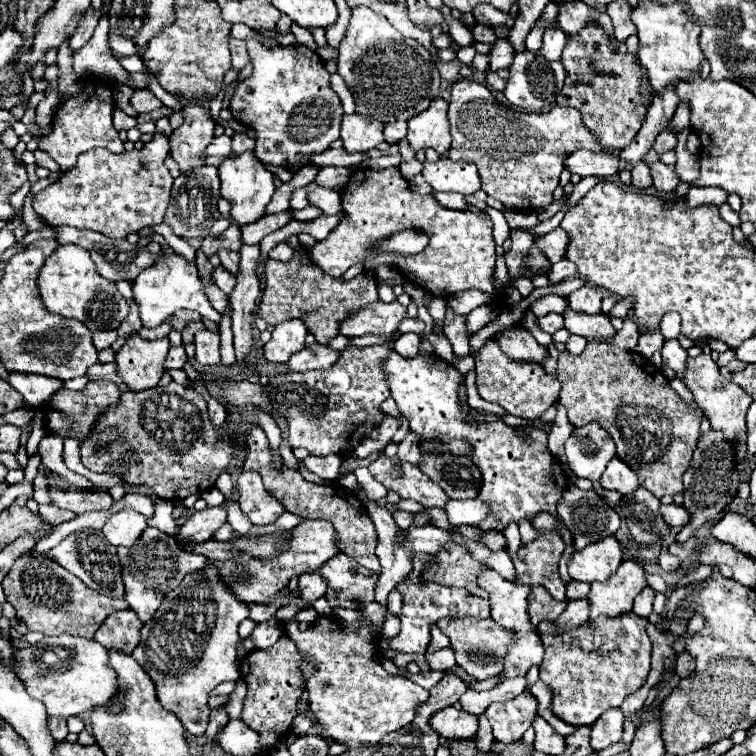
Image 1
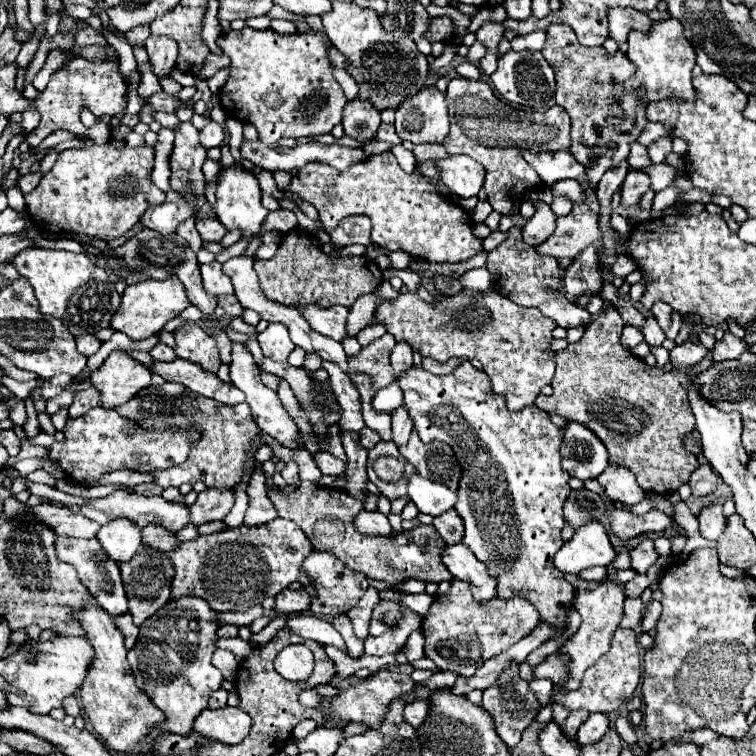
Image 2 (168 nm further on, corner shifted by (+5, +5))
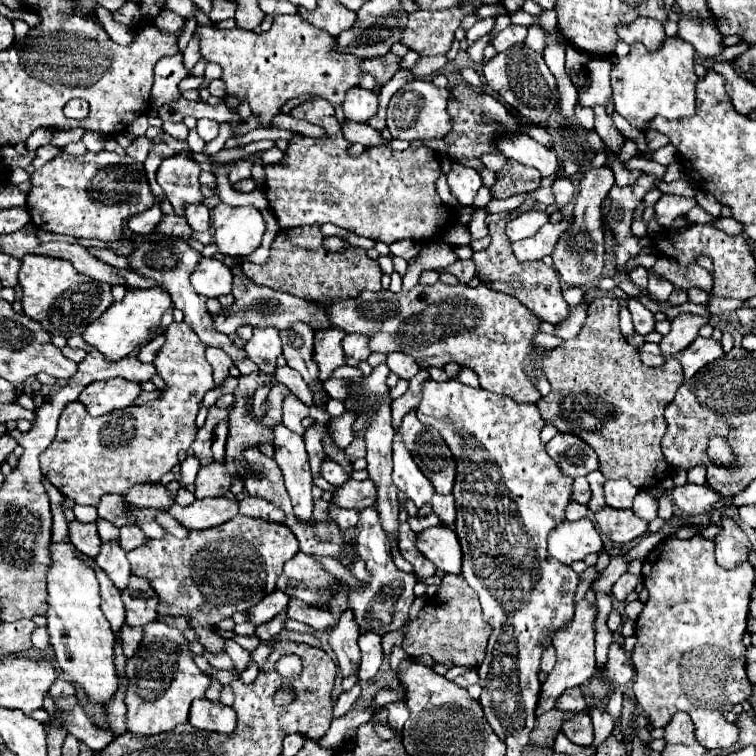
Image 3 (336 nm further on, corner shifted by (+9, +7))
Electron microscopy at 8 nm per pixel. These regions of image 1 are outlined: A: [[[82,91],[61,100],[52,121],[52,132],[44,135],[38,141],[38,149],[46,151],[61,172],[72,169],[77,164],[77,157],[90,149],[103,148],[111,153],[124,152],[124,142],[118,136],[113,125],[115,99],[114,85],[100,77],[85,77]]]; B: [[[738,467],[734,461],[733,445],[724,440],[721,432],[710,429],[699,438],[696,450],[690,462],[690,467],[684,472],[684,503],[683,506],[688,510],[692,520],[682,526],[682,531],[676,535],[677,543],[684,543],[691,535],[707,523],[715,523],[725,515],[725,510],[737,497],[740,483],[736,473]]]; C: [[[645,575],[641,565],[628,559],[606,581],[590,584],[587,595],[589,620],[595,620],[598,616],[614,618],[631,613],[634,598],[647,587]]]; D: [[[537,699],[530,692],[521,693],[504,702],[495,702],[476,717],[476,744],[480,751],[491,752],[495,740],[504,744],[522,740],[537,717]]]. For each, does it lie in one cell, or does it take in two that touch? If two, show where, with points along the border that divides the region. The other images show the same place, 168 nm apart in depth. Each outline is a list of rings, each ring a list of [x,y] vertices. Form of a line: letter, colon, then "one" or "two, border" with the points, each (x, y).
A: one
B: one
C: one
D: two, border (485, 712), (484, 714), (489, 722), (494, 740)

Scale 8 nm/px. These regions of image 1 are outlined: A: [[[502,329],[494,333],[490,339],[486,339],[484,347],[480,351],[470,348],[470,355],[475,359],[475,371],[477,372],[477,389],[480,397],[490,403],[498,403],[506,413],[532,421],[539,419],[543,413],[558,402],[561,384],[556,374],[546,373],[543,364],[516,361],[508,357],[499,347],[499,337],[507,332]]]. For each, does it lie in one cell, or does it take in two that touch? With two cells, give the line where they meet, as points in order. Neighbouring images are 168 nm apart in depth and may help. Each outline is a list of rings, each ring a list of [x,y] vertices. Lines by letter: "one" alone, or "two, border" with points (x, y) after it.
A: one

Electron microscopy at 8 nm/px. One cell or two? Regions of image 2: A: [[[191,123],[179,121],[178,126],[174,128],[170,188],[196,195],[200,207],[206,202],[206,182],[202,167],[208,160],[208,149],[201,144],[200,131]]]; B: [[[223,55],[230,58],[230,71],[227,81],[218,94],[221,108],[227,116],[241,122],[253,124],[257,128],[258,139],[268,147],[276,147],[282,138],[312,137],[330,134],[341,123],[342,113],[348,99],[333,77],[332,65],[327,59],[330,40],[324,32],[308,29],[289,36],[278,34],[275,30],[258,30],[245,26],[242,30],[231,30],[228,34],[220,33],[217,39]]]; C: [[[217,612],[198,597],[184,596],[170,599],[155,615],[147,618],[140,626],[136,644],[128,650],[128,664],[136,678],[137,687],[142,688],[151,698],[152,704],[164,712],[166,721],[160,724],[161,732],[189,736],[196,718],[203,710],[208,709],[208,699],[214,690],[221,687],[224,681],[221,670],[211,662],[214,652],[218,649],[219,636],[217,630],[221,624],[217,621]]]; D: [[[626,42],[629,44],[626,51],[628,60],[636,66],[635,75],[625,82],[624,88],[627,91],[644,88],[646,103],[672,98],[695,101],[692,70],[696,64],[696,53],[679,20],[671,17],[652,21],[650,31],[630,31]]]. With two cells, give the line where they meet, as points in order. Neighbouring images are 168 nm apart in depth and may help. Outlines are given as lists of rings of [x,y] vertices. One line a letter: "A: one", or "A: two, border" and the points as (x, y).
A: one
B: one
C: one
D: one

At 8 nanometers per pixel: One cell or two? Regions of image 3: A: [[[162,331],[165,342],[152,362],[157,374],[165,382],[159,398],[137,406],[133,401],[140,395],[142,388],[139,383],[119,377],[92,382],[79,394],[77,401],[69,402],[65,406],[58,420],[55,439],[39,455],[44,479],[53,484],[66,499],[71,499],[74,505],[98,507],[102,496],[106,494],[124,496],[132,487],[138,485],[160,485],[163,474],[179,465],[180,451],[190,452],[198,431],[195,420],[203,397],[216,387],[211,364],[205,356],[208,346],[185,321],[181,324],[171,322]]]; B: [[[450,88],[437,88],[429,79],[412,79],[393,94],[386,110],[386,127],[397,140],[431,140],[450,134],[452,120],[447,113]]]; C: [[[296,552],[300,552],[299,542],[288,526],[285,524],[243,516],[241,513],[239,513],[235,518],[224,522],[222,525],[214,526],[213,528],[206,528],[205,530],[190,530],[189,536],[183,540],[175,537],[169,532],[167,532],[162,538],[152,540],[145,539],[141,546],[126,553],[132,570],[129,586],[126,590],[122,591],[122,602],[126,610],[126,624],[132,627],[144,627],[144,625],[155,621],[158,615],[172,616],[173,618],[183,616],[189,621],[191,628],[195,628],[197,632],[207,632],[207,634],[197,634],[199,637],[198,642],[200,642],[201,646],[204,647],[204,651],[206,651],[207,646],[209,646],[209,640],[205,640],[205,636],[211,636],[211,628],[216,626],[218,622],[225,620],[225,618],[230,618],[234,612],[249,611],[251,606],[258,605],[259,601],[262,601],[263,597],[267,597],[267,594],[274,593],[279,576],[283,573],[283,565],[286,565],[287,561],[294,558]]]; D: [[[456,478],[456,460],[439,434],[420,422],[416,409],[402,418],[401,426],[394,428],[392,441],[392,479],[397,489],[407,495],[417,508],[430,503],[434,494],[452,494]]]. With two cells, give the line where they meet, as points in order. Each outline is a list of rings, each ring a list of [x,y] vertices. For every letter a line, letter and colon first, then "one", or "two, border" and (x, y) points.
A: two, border (77, 401), (94, 416), (102, 415), (113, 409), (133, 405)
B: one
C: two, border (132, 575), (143, 577), (156, 594), (157, 615)
D: two, border (400, 427), (400, 438), (410, 452), (414, 463), (436, 492)

